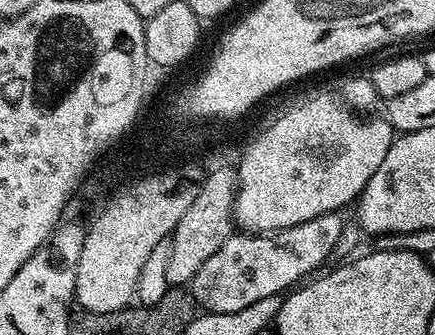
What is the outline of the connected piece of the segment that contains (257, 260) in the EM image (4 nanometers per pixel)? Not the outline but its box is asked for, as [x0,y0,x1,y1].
[191,212,343,313]

